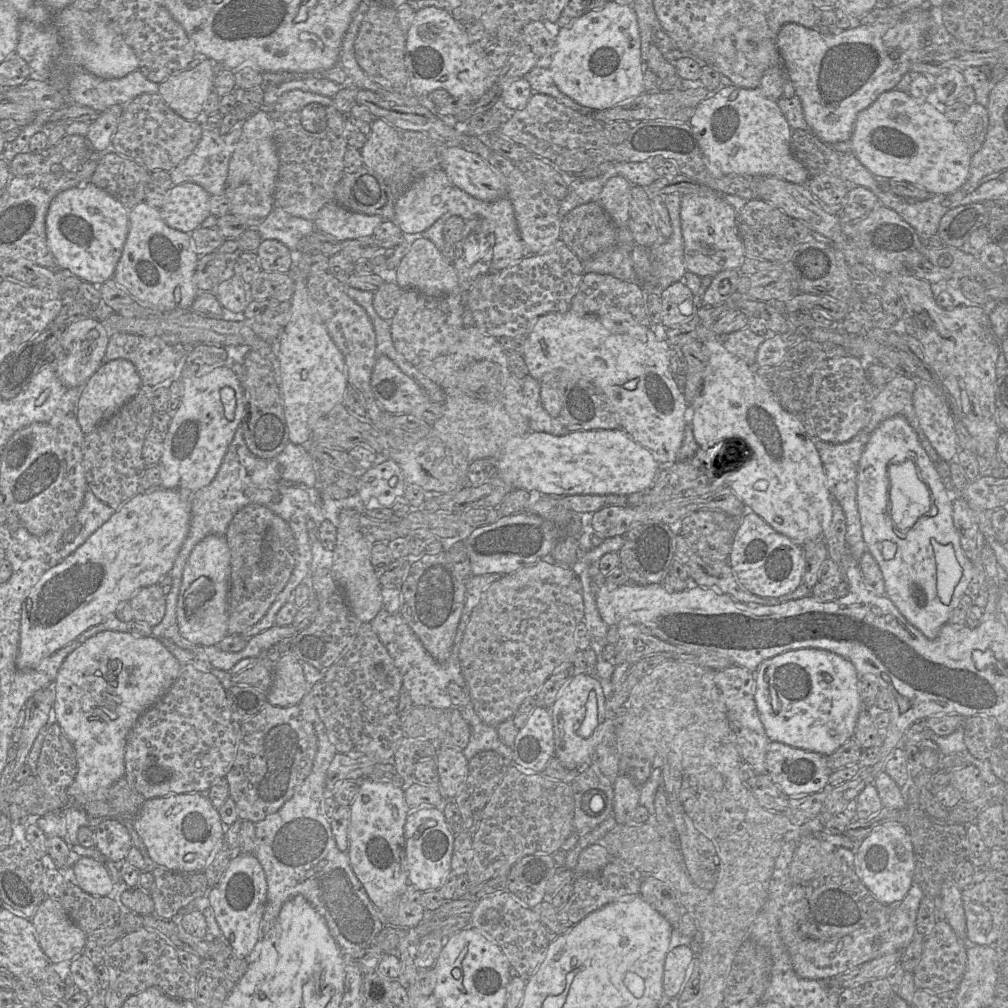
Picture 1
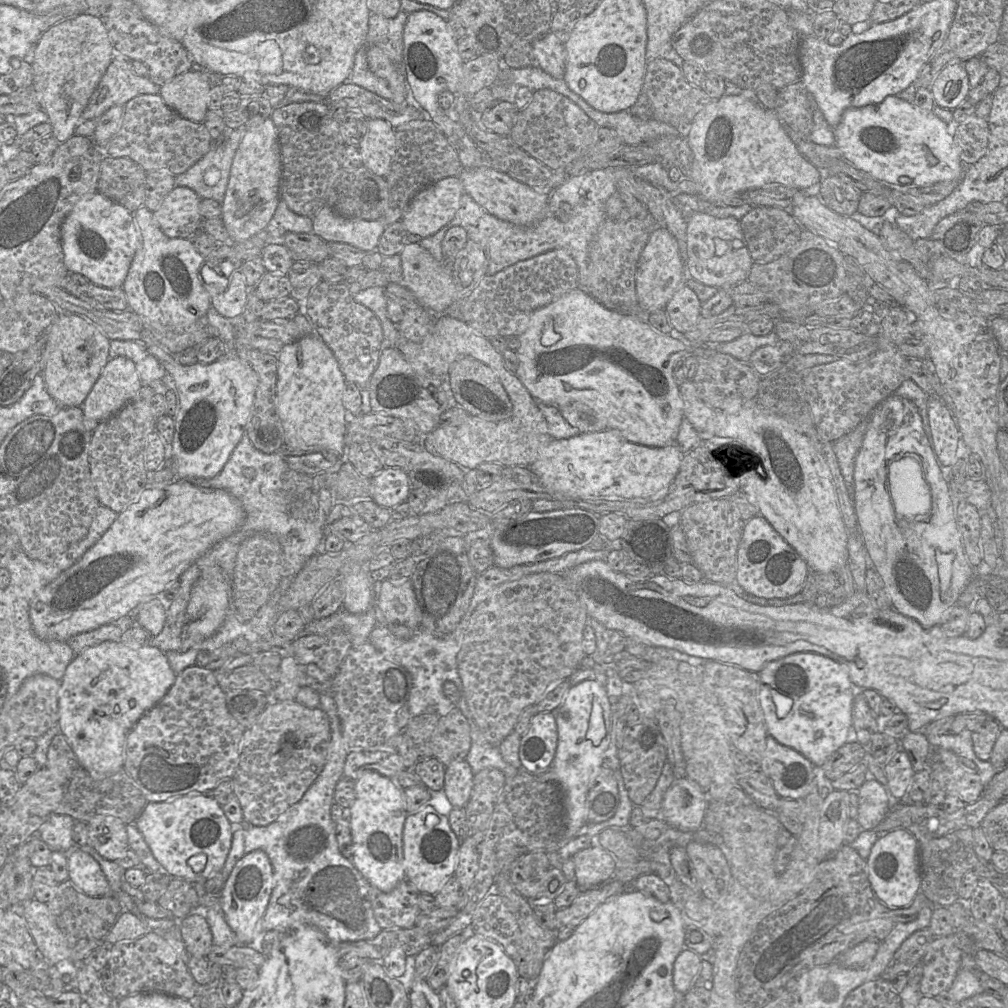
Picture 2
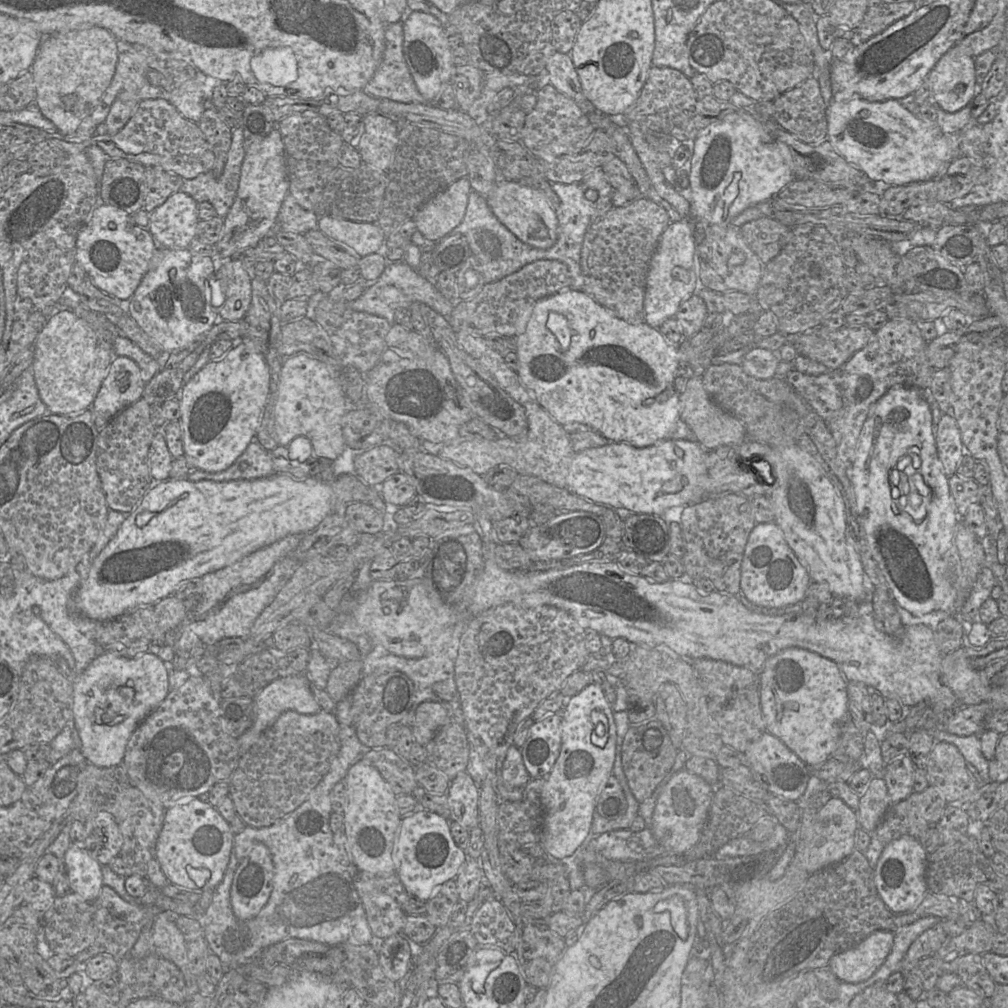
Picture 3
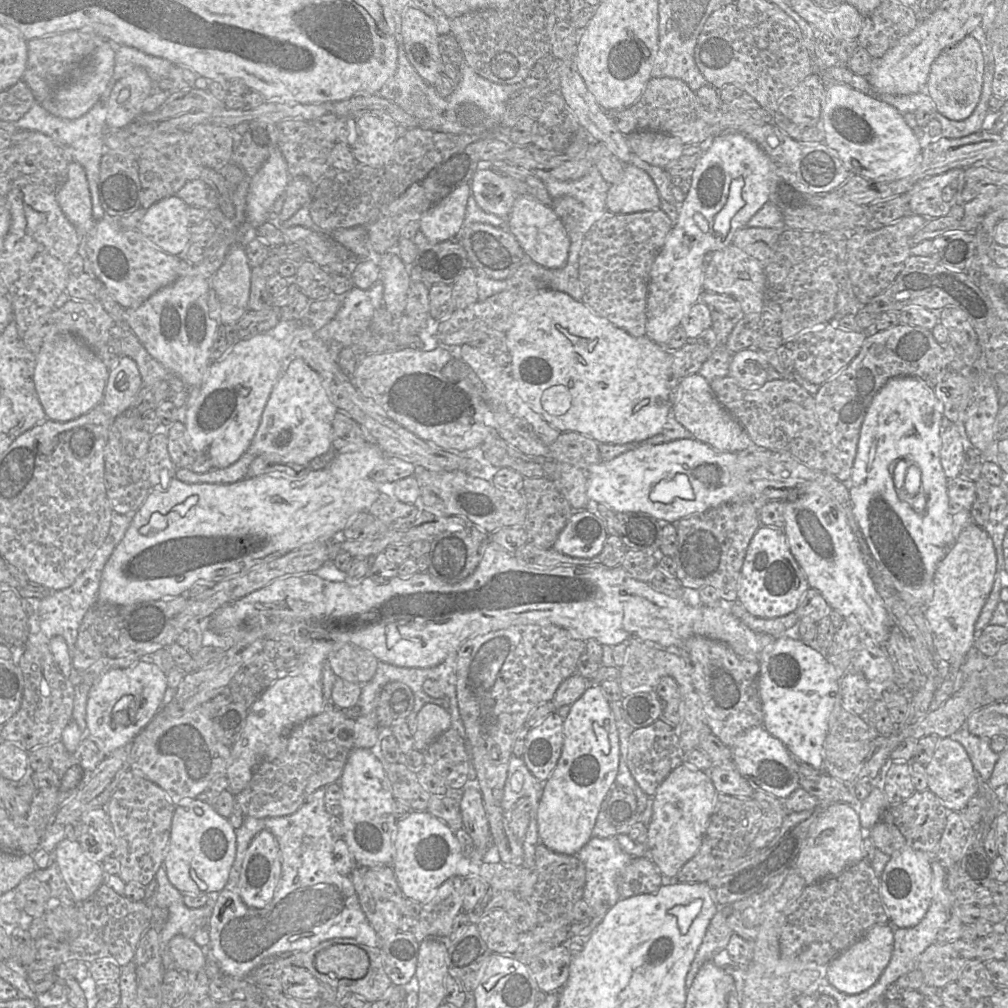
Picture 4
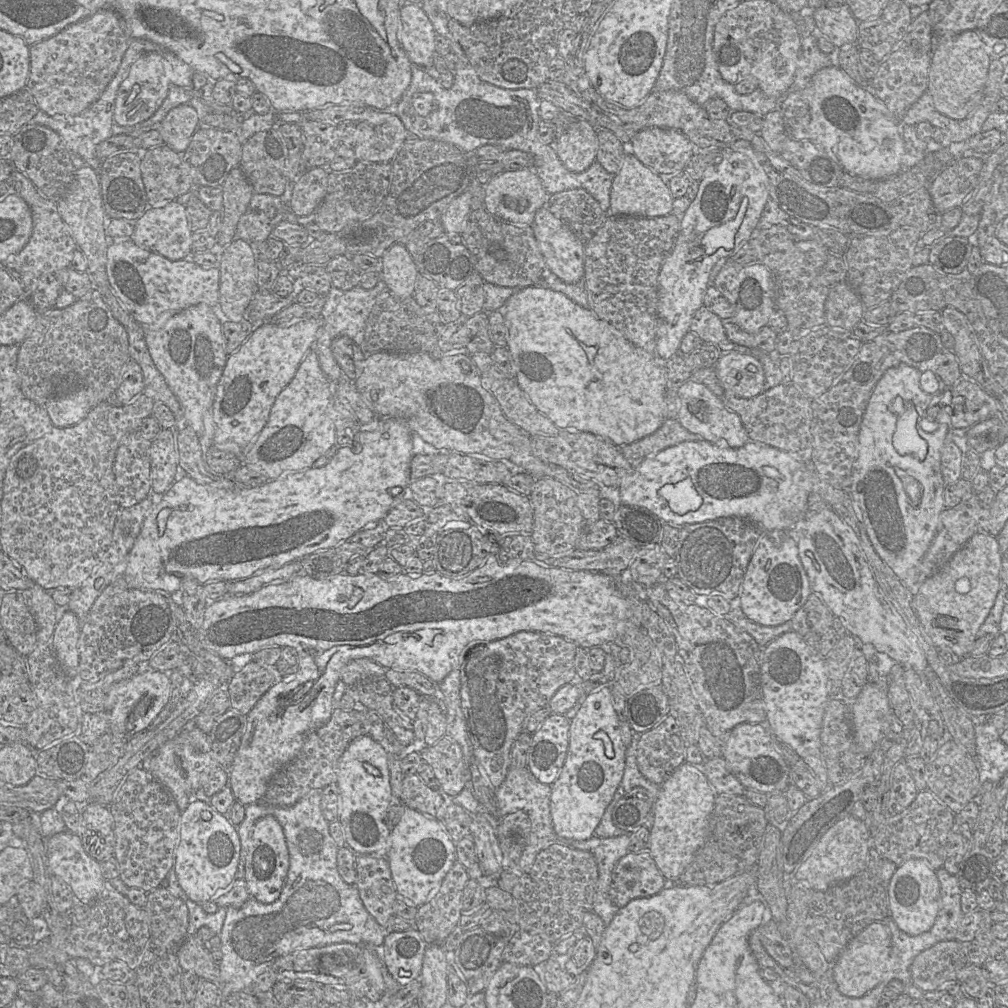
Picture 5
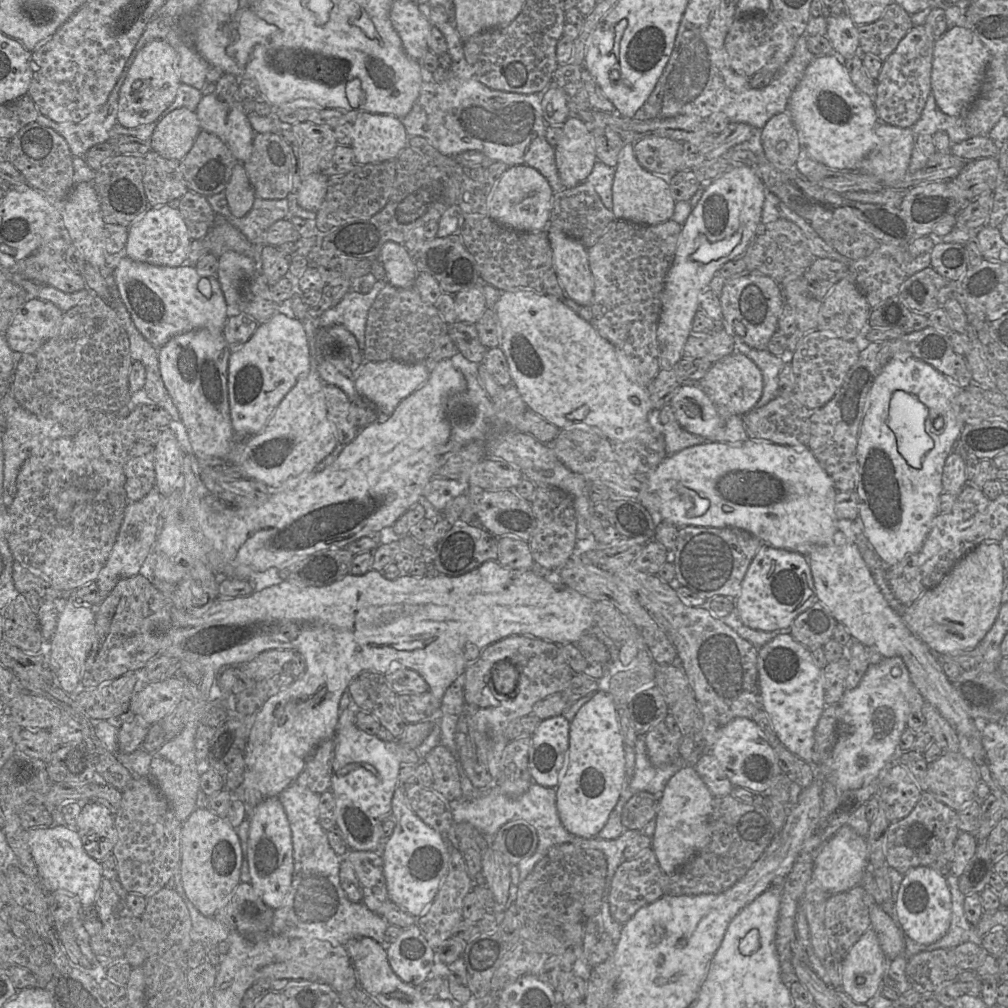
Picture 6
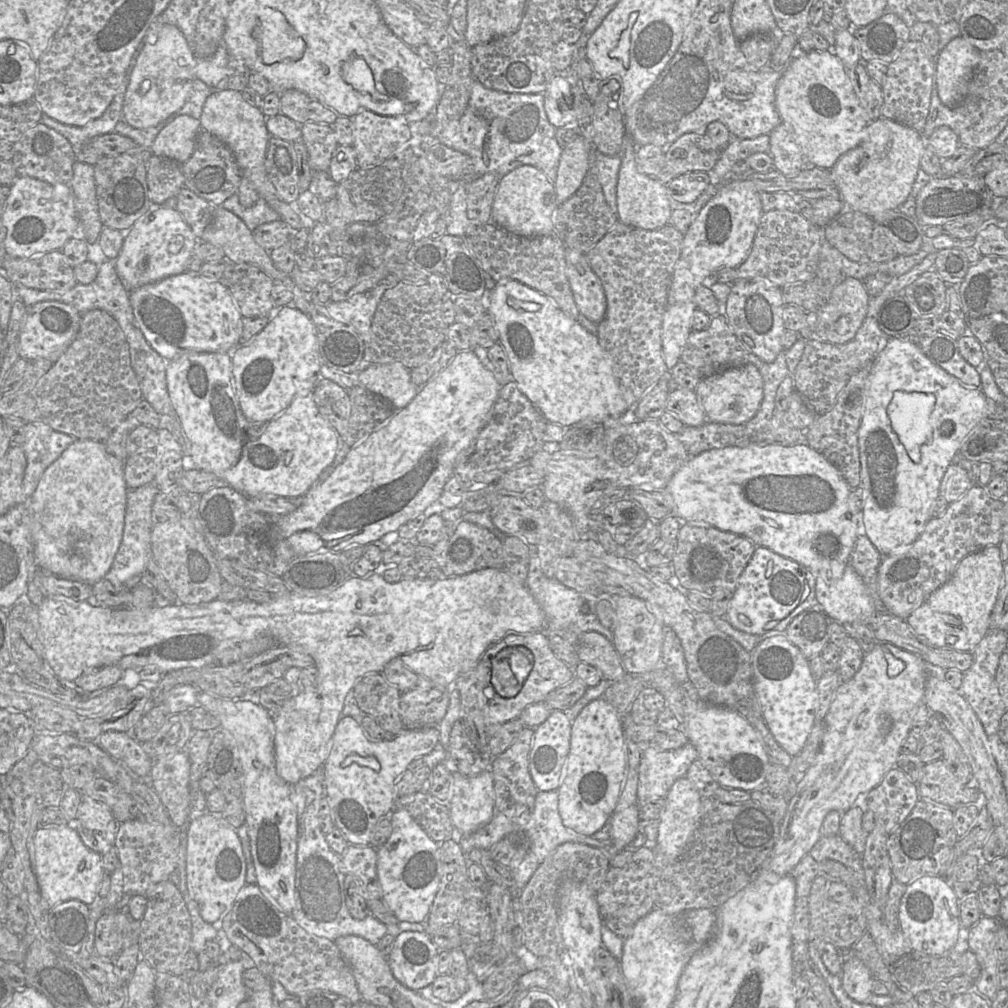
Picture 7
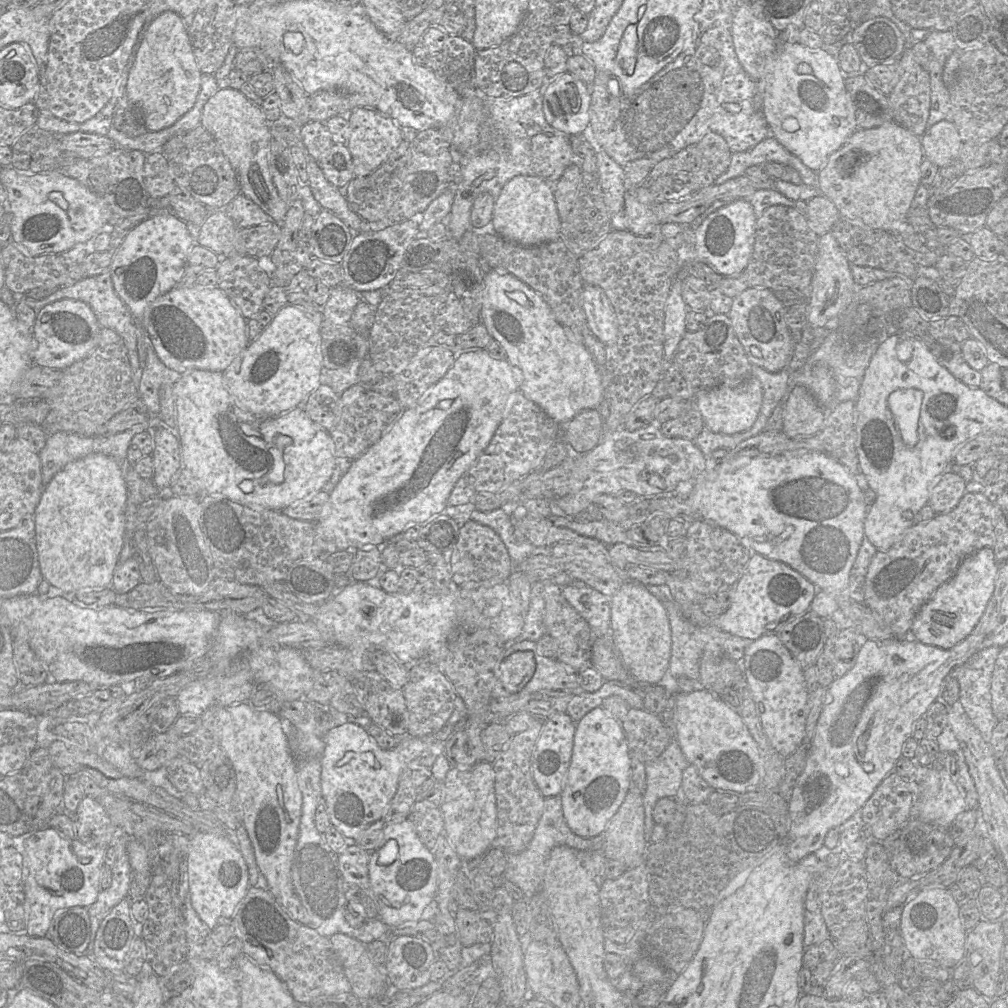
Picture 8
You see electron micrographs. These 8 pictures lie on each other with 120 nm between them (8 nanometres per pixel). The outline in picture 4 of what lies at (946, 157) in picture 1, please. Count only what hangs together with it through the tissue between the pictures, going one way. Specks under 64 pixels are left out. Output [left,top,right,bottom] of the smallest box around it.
[822,83,921,182]

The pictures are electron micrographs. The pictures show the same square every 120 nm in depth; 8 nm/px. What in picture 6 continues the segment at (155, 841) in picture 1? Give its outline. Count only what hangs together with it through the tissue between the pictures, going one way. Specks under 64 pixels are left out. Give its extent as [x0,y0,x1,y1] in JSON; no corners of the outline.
[179,808,242,917]

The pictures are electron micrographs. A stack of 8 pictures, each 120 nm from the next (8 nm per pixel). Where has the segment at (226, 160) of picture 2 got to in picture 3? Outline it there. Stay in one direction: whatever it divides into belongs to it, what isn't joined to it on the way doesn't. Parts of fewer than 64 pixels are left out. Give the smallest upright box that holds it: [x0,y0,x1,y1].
[180,126,245,219]

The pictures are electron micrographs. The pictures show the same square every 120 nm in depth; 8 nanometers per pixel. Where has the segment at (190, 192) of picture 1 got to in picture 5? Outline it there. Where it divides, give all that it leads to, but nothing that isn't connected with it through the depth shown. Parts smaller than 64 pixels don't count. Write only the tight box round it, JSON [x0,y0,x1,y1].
[132,200,191,261]

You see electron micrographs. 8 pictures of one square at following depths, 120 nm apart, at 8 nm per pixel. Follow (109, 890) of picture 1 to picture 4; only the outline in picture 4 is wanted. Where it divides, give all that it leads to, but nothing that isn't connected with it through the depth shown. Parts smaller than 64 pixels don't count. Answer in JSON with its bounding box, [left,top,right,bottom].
[54,840,103,904]

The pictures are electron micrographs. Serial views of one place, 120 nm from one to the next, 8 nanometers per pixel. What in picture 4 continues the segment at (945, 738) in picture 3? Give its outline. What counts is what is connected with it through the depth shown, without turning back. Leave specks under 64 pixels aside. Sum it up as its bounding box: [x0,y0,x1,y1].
[950,725,999,781]

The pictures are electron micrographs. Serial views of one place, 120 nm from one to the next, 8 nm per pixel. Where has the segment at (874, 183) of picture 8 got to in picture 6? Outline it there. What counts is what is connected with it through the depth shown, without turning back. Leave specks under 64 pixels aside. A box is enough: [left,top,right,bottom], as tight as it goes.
[860,121,916,187]

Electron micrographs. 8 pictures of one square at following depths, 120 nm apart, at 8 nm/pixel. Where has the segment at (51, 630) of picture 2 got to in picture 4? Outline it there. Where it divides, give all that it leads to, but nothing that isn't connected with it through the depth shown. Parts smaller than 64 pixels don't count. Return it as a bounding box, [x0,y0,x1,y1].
[98,444,383,605]

